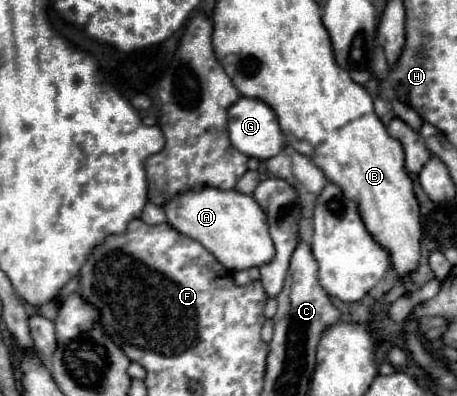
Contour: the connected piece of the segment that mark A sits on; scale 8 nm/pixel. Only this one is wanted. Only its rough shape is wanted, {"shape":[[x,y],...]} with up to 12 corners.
{"shape":[[189,189],[163,209],[229,271],[273,259],[253,195]]}

